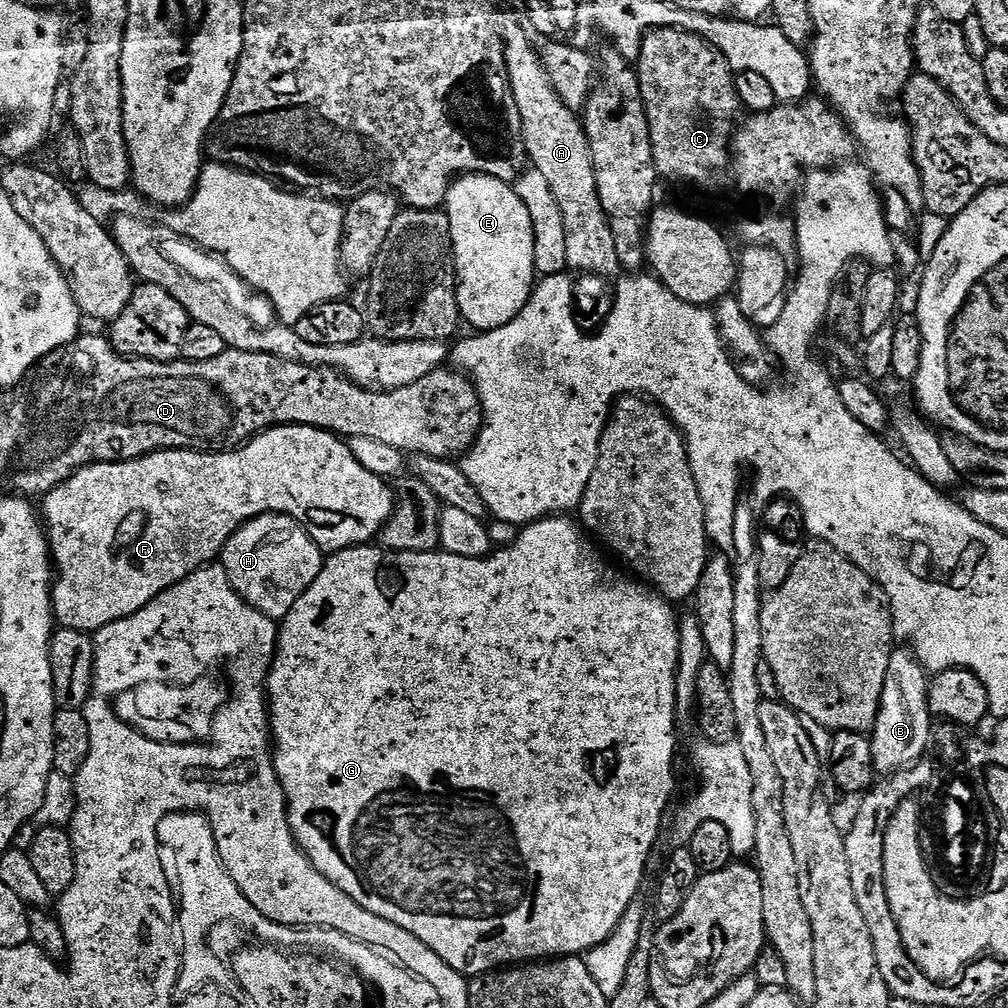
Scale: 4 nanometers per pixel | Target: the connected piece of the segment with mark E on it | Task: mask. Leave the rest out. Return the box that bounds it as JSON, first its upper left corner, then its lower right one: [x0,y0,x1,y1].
[446,174,538,333]

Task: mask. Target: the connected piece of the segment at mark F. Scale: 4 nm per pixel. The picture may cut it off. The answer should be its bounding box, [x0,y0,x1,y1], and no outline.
[42,424,394,634]

